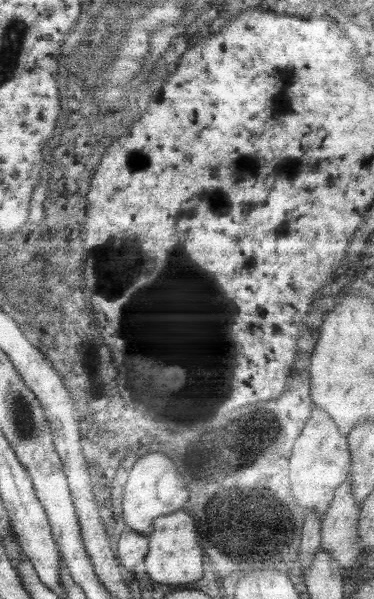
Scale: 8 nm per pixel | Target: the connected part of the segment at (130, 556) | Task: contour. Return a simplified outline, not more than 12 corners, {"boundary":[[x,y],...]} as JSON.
{"boundary":[[125,527],[115,545],[121,567],[137,570],[147,540]]}

